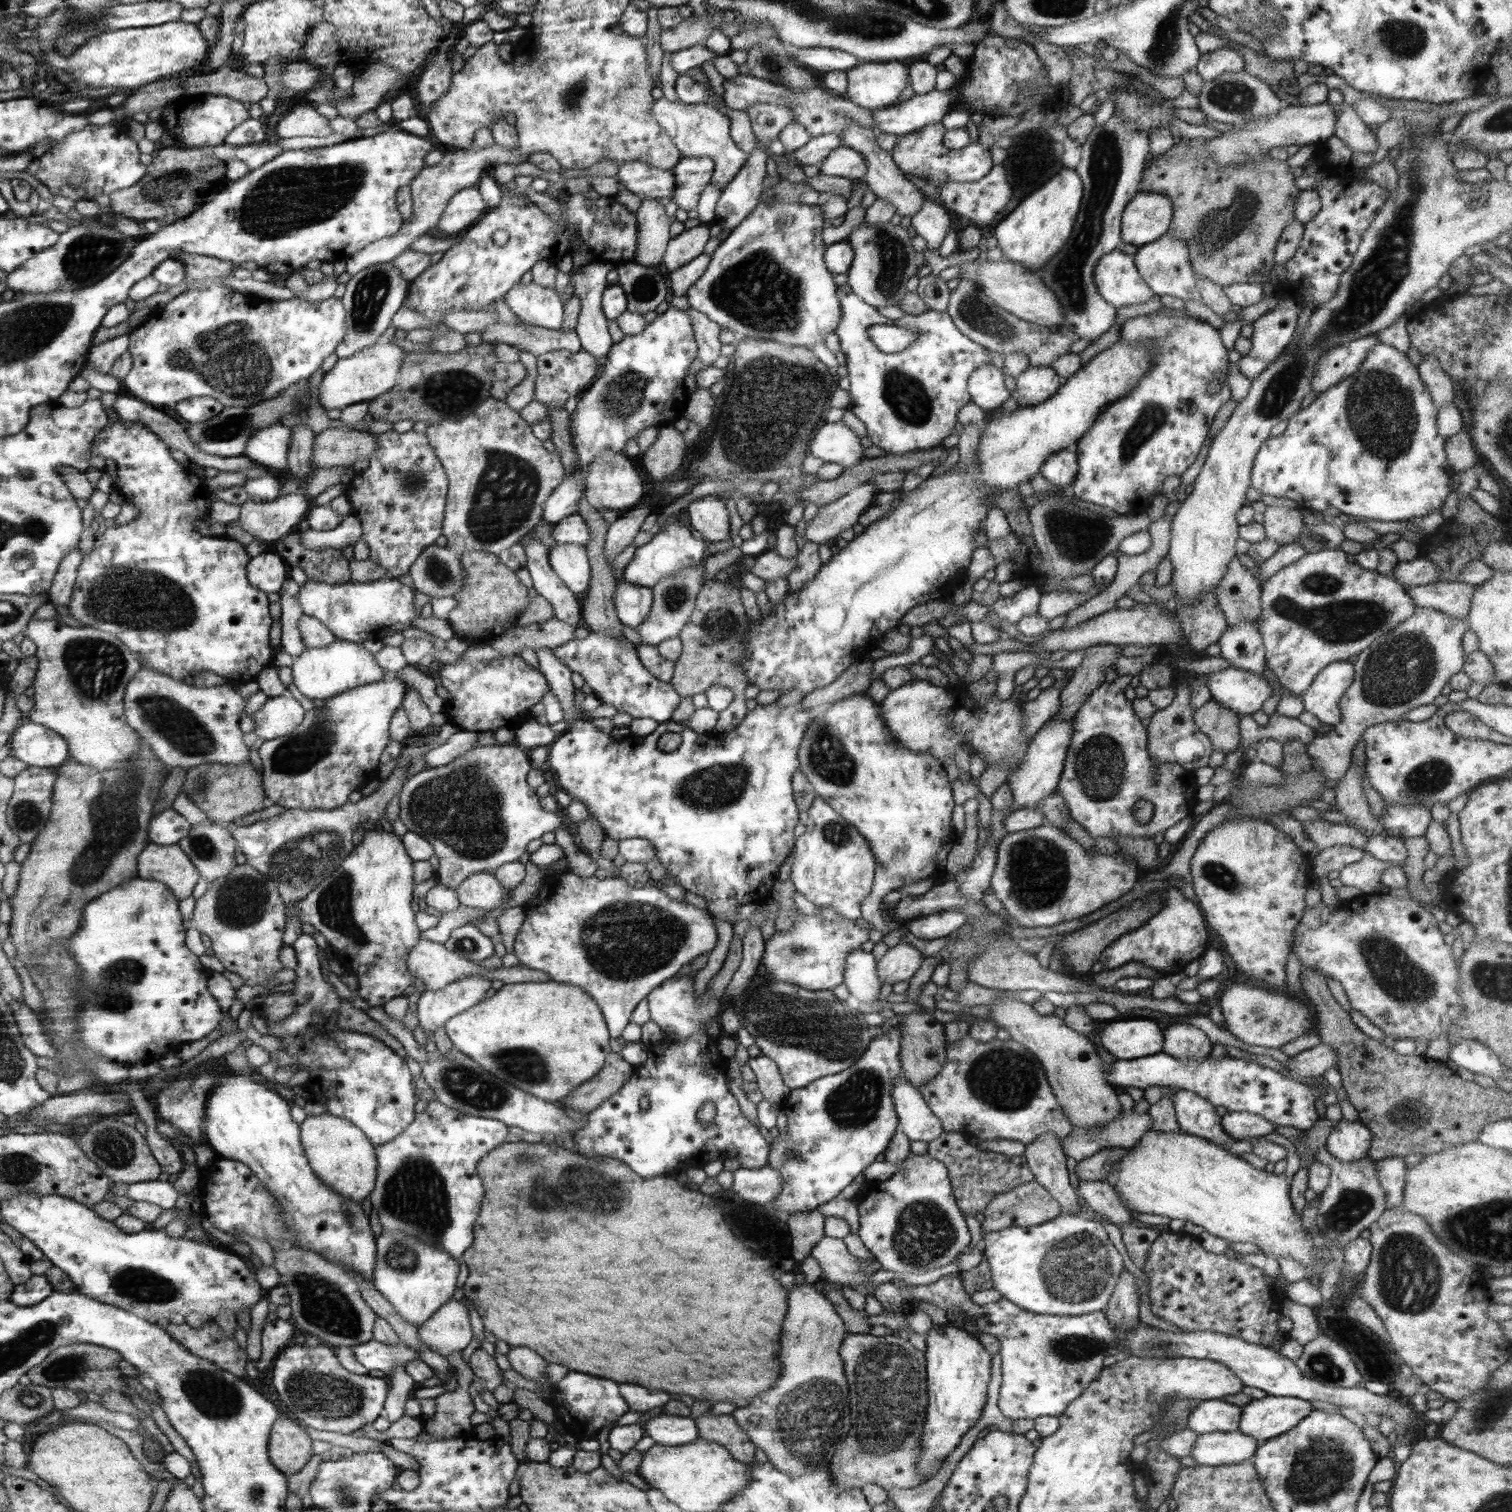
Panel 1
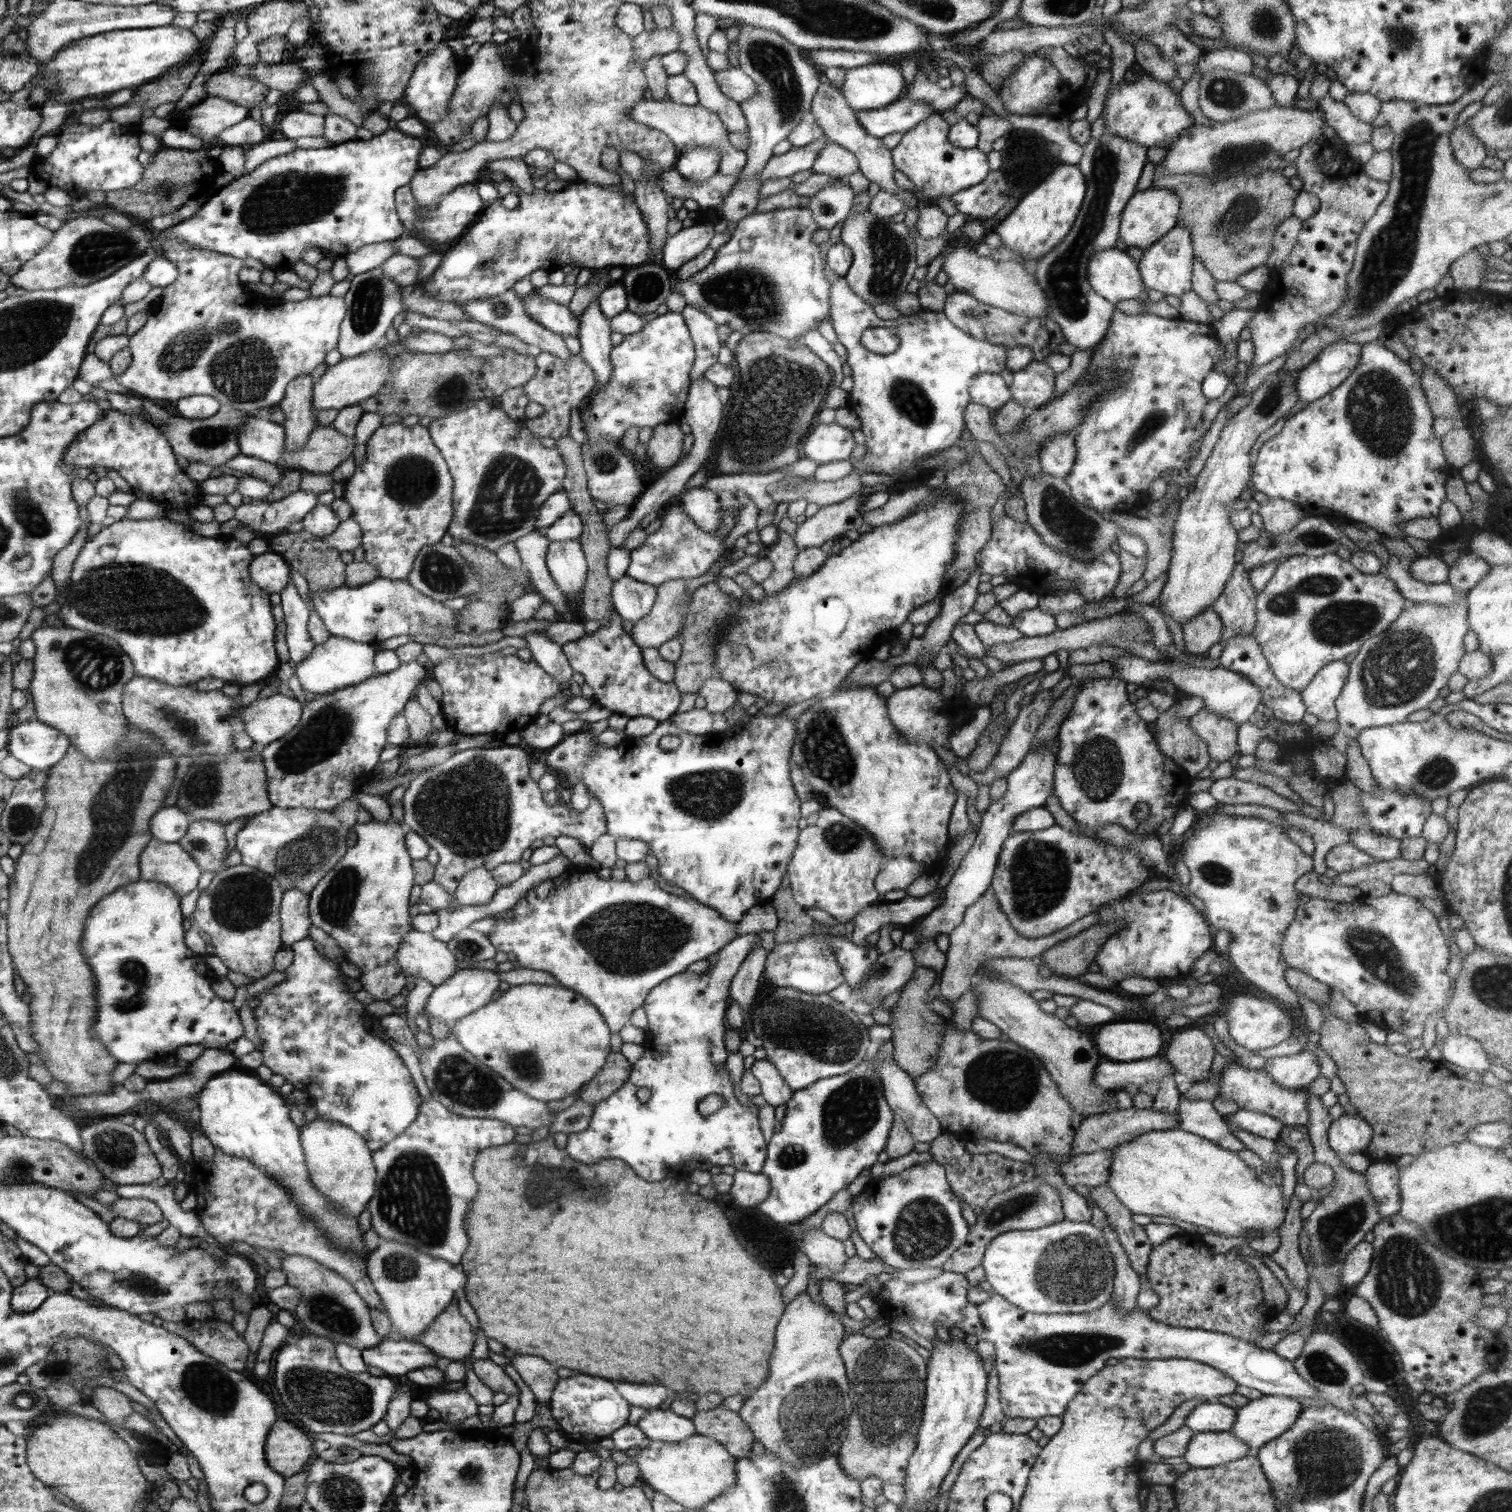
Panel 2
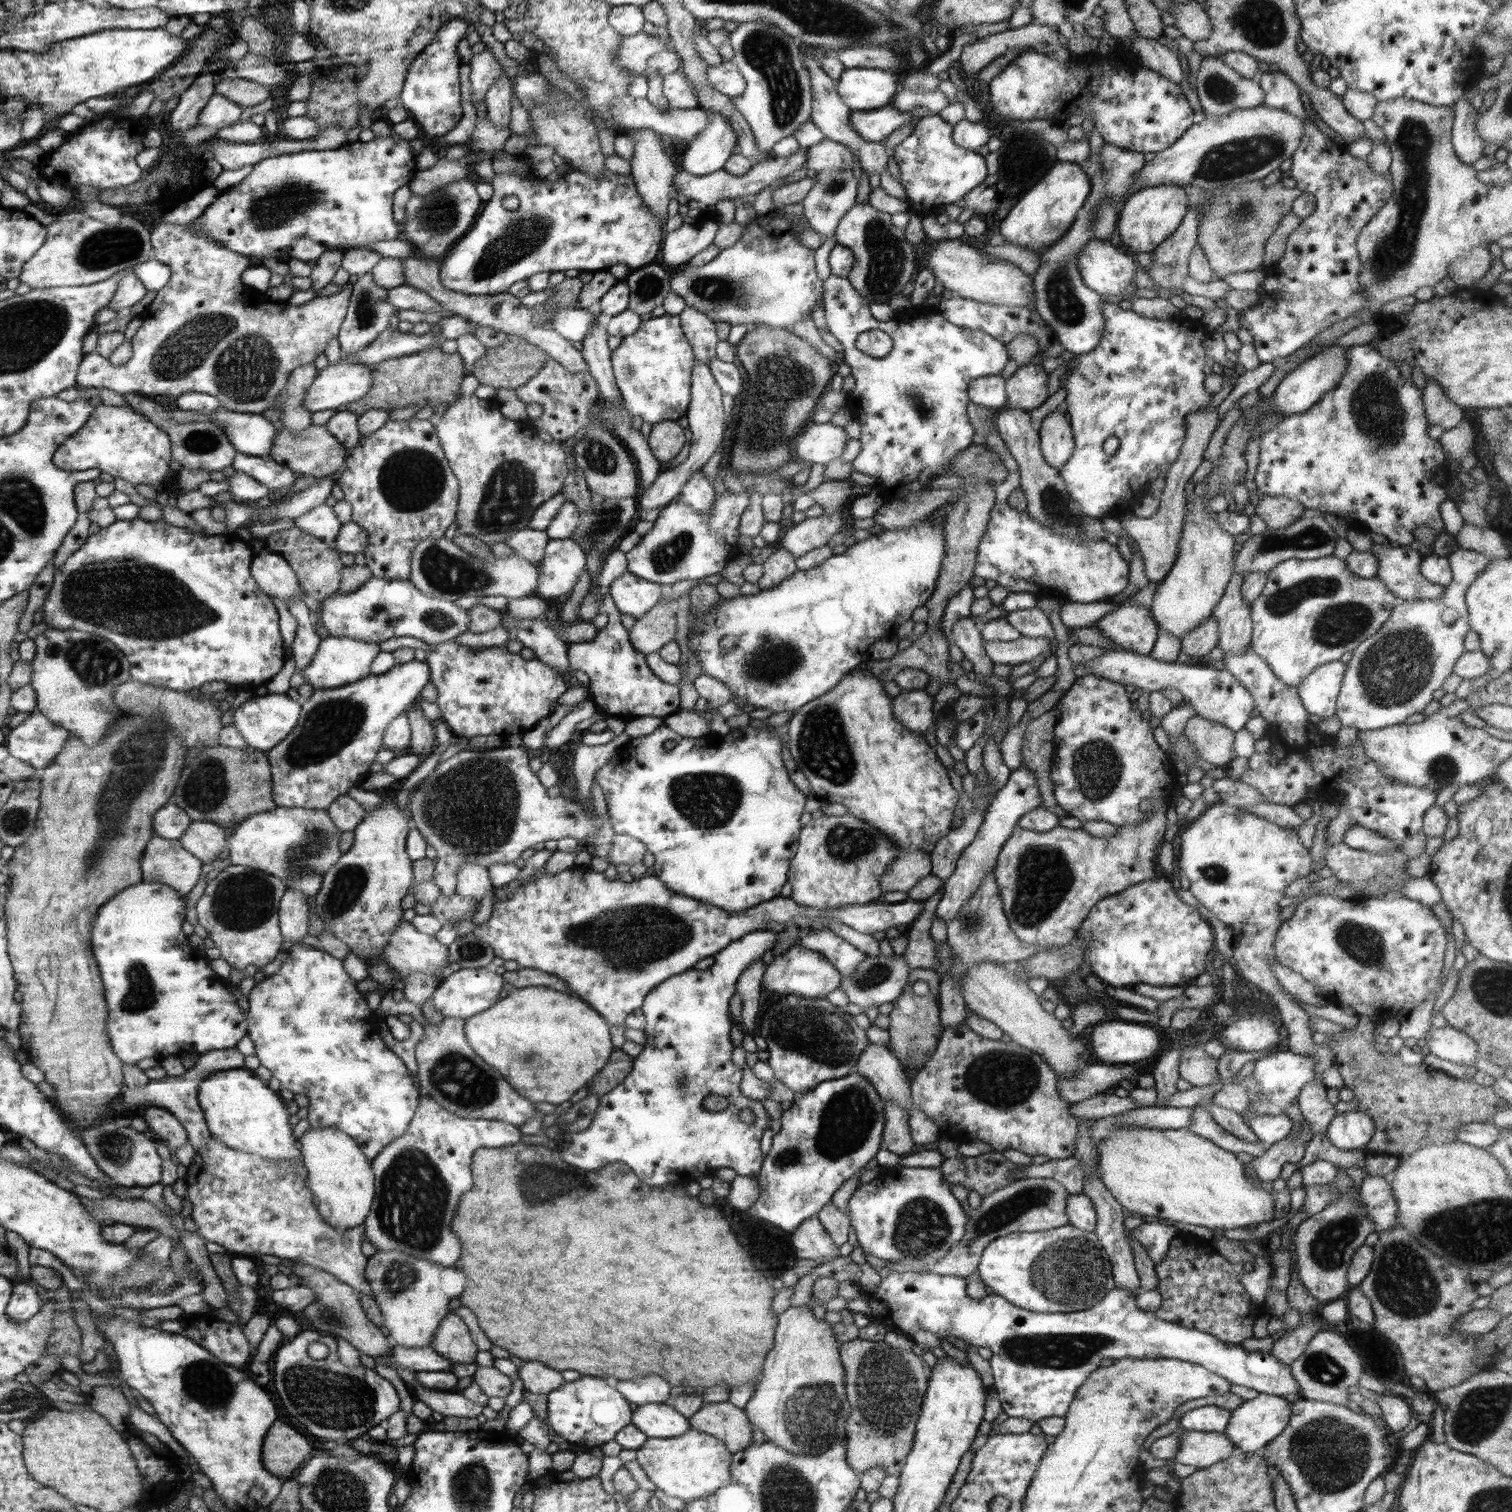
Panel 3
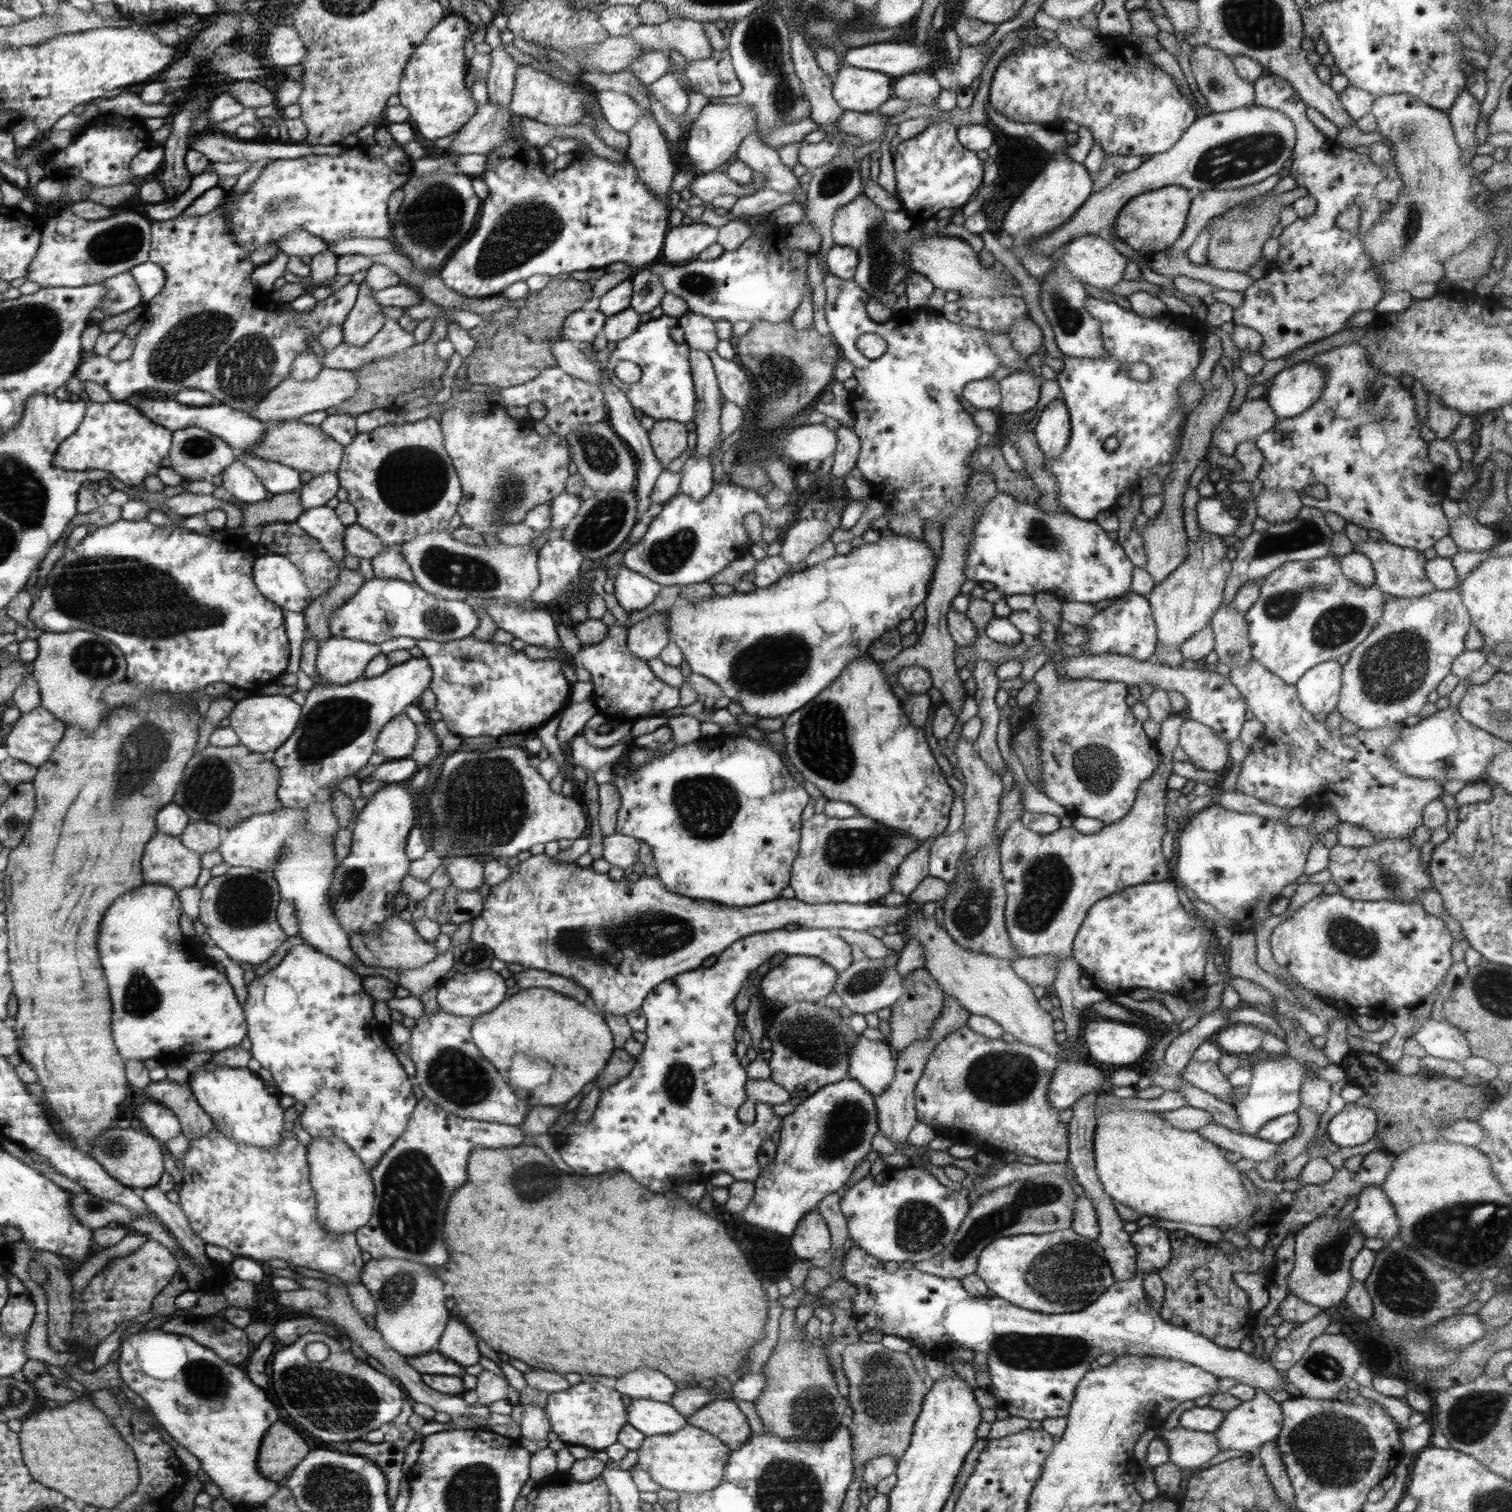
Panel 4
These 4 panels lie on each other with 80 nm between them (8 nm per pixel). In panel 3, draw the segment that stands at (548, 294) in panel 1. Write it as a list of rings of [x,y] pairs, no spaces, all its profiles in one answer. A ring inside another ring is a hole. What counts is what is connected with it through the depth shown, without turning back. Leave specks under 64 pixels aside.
[[[576,307],[557,308],[551,316],[550,326],[570,342],[580,342],[589,333],[591,326],[598,323],[596,315]]]

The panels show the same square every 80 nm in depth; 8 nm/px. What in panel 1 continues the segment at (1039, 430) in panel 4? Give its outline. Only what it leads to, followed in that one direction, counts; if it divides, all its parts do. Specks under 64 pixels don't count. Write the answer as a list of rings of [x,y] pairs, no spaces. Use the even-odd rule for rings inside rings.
[[[1076,443],[1069,448],[1063,448],[1057,454],[1051,454],[1041,466],[1041,474],[1053,486],[1069,488],[1077,475]]]

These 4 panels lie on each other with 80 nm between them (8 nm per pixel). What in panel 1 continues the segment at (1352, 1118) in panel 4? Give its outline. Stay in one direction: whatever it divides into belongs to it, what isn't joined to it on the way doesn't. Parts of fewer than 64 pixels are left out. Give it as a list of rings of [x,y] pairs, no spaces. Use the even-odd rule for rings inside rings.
[[[1342,1118],[1326,1139],[1327,1151],[1340,1163],[1354,1163],[1368,1156],[1372,1132],[1359,1120]]]

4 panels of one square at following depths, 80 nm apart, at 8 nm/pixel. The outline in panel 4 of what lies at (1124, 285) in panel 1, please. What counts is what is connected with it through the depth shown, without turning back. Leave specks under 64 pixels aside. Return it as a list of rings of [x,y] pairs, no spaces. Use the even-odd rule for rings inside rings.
[[[1082,234],[1066,243],[1061,259],[1070,274],[1102,291],[1124,280],[1129,261],[1110,240],[1090,234]]]

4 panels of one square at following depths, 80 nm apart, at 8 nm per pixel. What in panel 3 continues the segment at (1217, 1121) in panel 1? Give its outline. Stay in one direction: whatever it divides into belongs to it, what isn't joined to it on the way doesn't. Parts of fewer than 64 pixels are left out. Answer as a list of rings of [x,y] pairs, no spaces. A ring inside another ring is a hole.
[[[1193,1107],[1192,1113],[1194,1113],[1194,1116],[1192,1116],[1192,1122],[1187,1128],[1188,1131],[1214,1142],[1218,1147],[1233,1152],[1235,1155],[1246,1152],[1246,1154],[1258,1158],[1257,1156],[1262,1156],[1269,1147],[1268,1144],[1262,1142],[1250,1143],[1242,1141],[1242,1139],[1230,1134],[1230,1132],[1227,1132],[1222,1126],[1214,1122],[1210,1112],[1204,1110],[1204,1108]]]

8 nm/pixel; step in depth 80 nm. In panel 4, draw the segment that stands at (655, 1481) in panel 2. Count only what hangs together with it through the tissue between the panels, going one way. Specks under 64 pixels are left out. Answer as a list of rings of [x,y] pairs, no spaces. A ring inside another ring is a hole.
[[[686,1424],[672,1434],[645,1436],[637,1453],[638,1467],[649,1472],[652,1480],[661,1488],[674,1490],[678,1494],[691,1494],[713,1491],[725,1479],[725,1467],[728,1466],[732,1450],[713,1433],[697,1425]]]

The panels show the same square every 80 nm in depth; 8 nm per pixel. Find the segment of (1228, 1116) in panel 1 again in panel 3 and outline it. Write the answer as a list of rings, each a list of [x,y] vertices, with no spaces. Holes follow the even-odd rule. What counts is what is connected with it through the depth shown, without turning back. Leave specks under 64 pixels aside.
[[[1248,1112],[1243,1113],[1246,1124],[1259,1138],[1259,1141],[1268,1144],[1277,1144],[1286,1141],[1288,1134],[1294,1133],[1294,1123],[1284,1114],[1279,1116],[1252,1116]]]

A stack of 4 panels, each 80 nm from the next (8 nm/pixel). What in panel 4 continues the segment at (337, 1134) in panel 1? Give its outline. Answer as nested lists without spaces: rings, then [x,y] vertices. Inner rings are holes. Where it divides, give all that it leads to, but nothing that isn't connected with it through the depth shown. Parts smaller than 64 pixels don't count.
[[[312,1138],[307,1148],[312,1187],[317,1197],[317,1219],[334,1234],[355,1234],[373,1216],[376,1186],[373,1184],[372,1174],[357,1152],[338,1138]]]

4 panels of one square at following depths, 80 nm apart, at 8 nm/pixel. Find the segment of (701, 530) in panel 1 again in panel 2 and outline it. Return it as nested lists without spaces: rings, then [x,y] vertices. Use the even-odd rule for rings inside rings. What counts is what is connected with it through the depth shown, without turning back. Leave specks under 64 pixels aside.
[[[703,486],[688,487],[680,494],[681,507],[706,532],[715,532],[721,523],[720,499]]]

